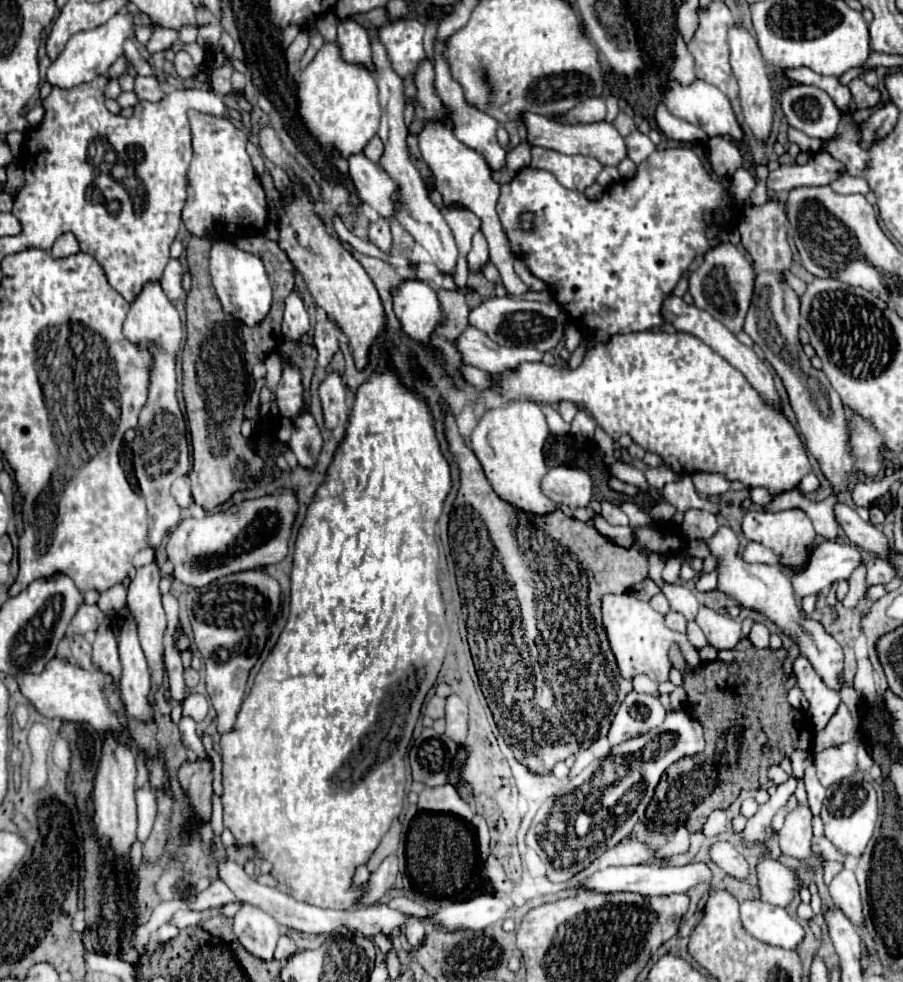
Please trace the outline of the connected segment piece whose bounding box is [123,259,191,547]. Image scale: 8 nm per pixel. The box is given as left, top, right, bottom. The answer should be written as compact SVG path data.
M169 259L163 271L161 283L159 281L145 283L145 289L141 289L141 293L131 303L131 309L123 323L123 335L133 343L149 347L155 355L155 363L151 369L149 399L139 415L137 437L133 441L135 475L139 479L139 487L147 501L147 511L149 511L149 545L151 547L157 547L161 539L167 535L167 531L173 529L181 521L181 507L173 499L169 487L171 487L171 481L175 481L179 475L185 475L191 467L189 447L187 447L187 437L185 437L185 421L183 421L183 415L179 411L177 397L175 397L175 387L177 387L175 353L179 349L183 331L181 331L179 313L171 301L183 297L181 277L183 277L181 261Z

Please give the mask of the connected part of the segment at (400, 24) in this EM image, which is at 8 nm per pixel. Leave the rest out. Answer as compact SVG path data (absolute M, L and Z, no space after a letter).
M399 19L379 31L379 39L387 47L389 61L403 79L409 79L415 65L425 57L423 33L425 25L417 19Z

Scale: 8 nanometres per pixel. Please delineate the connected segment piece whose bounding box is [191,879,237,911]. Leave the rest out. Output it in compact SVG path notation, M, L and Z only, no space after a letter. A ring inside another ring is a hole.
M217 879L216 881L218 881L218 883L214 881L209 889L205 889L203 893L197 895L197 899L195 899L193 905L191 905L193 911L201 911L201 909L215 907L215 905L223 905L223 903L237 901L235 895L221 879Z

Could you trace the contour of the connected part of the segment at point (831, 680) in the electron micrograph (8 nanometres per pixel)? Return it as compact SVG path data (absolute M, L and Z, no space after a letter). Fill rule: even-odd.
M721 527L711 539L707 539L707 545L713 555L717 555L719 563L719 591L725 591L729 597L737 599L739 605L761 611L767 615L773 623L777 623L785 633L789 633L791 639L795 639L803 651L803 655L813 663L813 669L821 675L821 679L829 687L839 689L837 673L843 671L843 651L839 643L823 631L823 627L817 621L807 621L805 615L795 605L795 593L791 589L791 583L781 573L779 567L769 565L749 565L743 559L737 557L739 549L739 535L731 527Z

